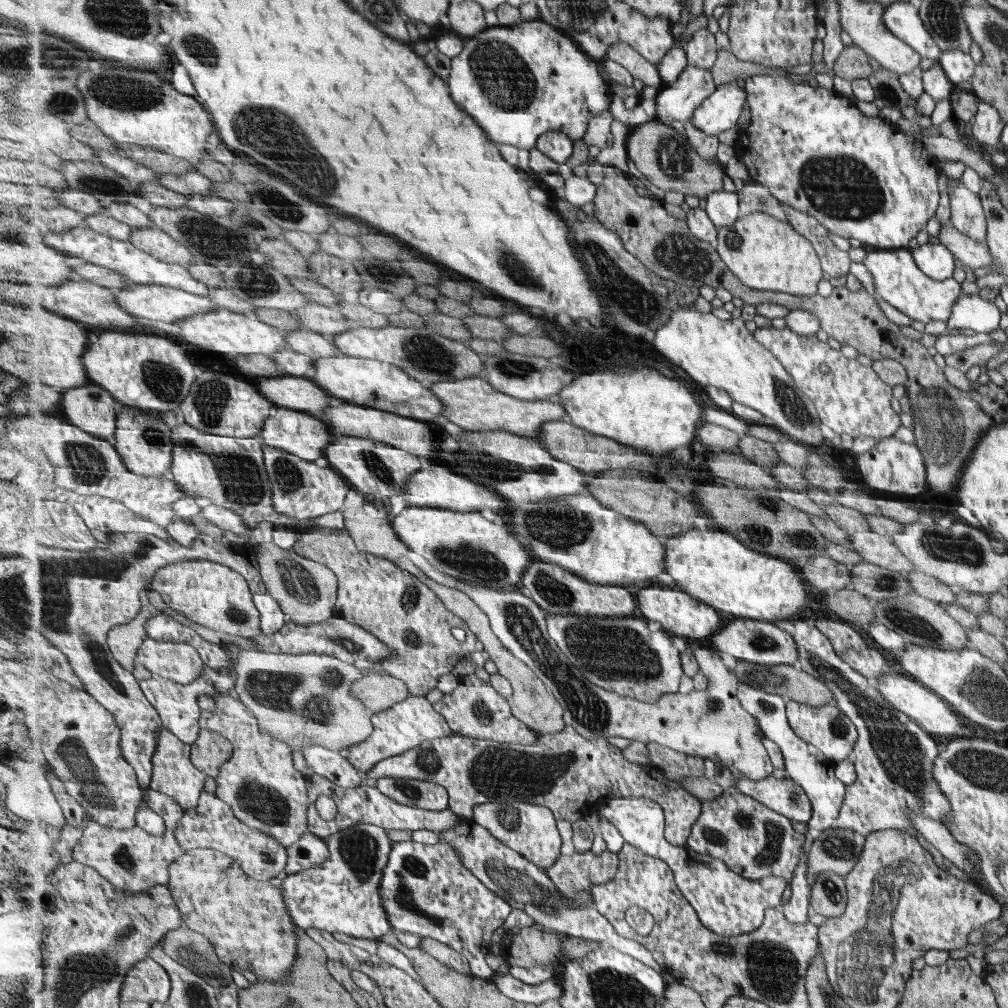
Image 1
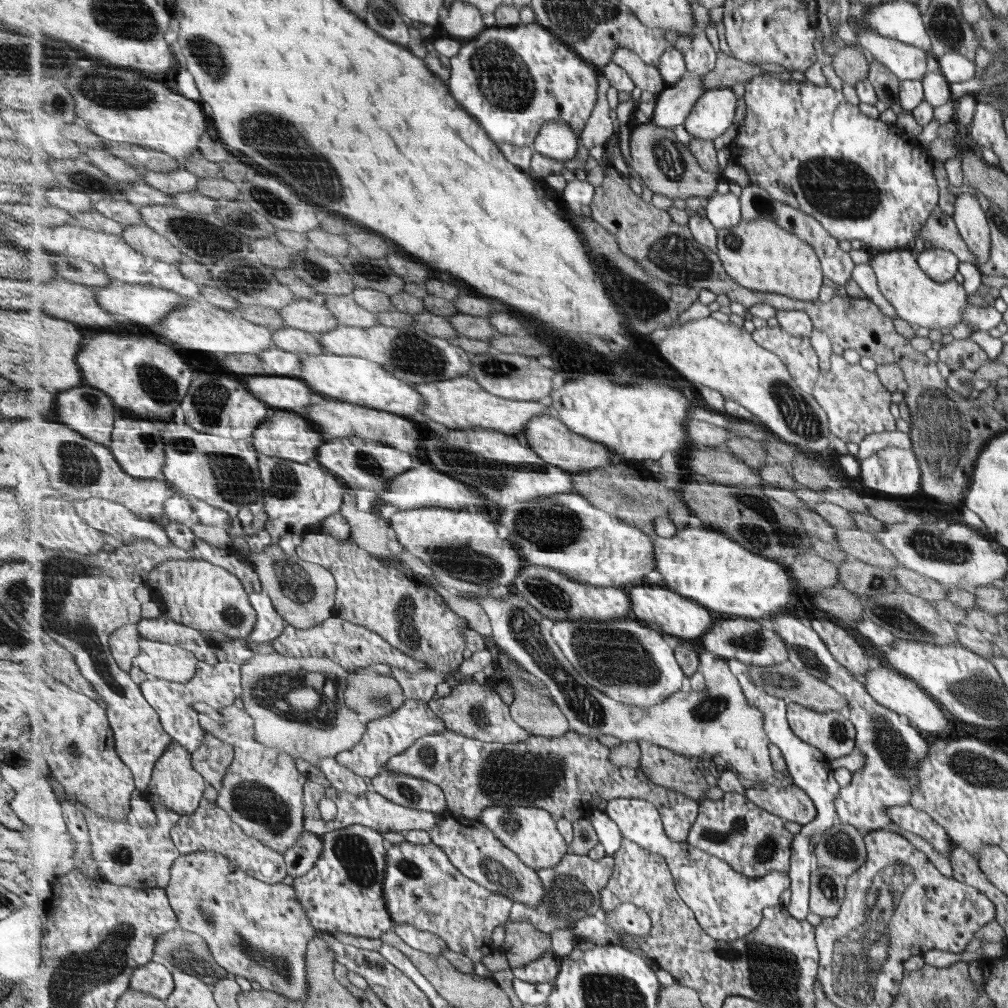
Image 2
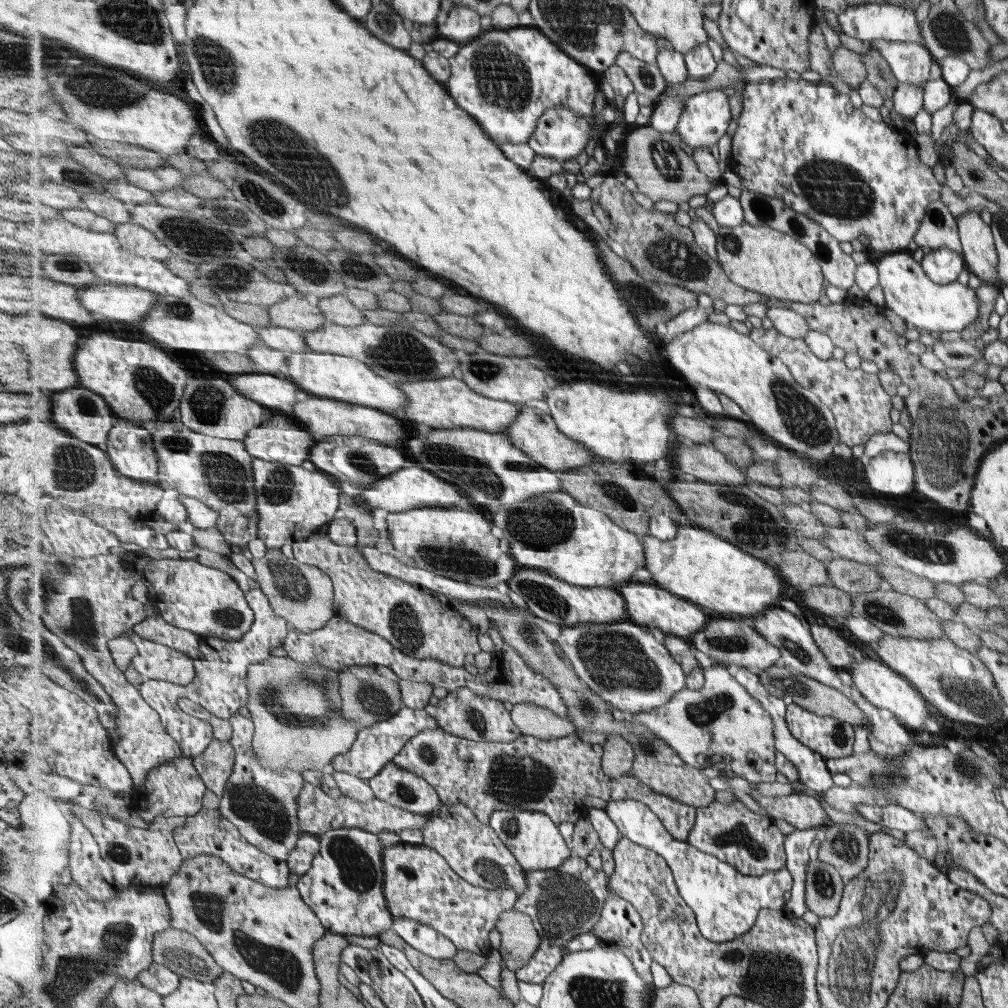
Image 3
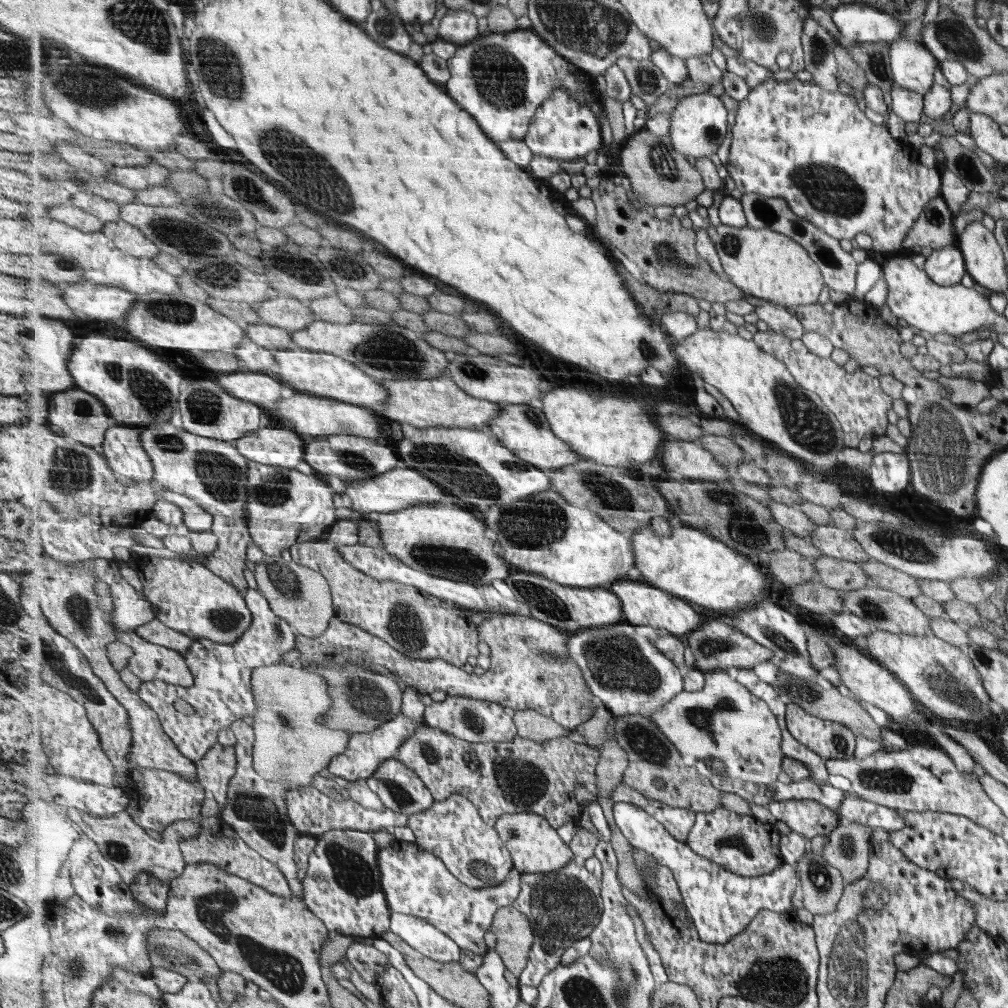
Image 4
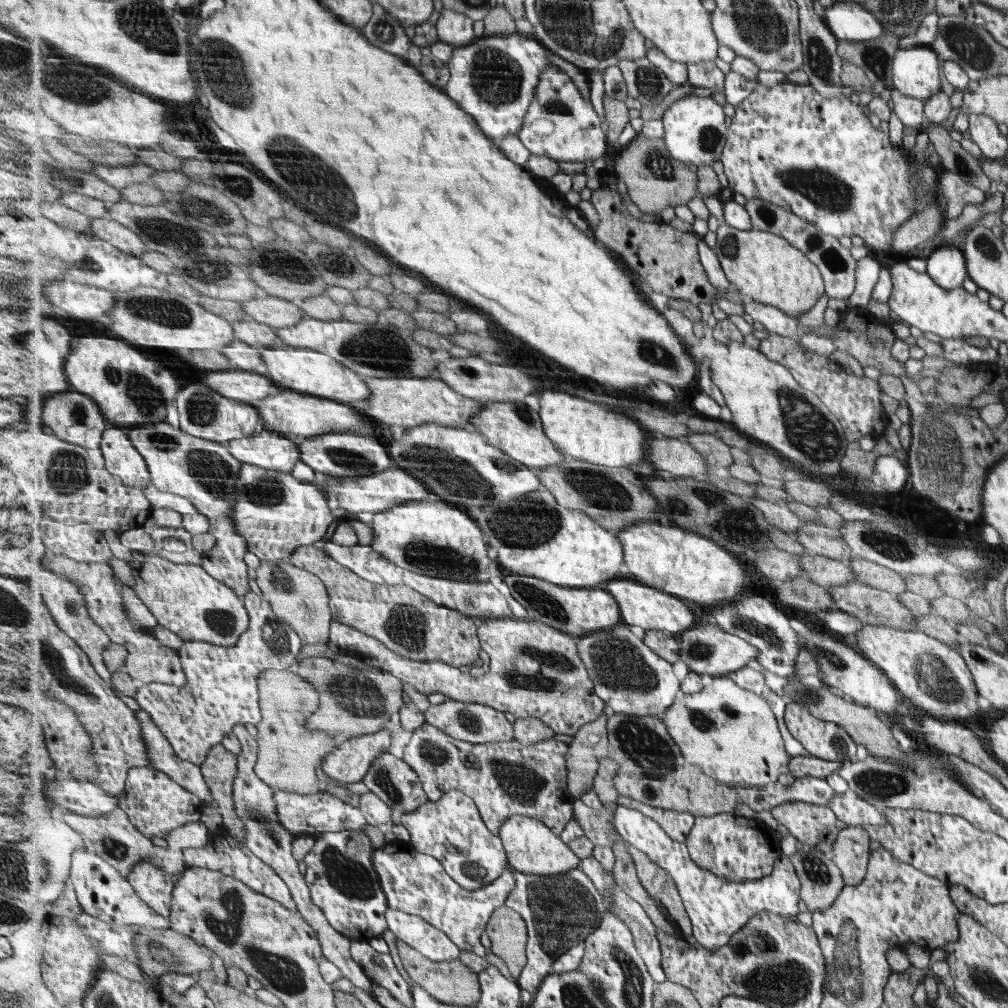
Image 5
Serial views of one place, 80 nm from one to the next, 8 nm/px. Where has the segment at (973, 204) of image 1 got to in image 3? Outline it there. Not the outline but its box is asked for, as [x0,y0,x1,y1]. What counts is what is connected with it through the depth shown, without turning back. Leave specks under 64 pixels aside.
[955,211,1003,287]

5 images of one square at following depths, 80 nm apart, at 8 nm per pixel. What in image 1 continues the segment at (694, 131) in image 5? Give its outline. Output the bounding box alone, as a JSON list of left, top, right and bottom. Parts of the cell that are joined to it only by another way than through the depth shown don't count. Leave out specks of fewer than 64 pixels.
[691,84,747,136]

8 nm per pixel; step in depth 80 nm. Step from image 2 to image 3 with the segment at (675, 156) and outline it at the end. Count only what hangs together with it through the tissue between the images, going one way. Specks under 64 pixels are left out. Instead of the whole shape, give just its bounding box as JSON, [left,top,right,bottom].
[622,126,714,204]

